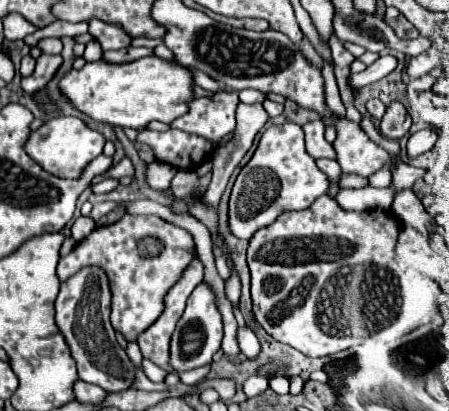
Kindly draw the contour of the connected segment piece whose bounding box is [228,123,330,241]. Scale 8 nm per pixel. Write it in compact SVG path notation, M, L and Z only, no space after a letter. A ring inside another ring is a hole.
M296 123L272 125L264 131L258 151L254 151L252 159L242 167L232 187L228 205L230 233L238 239L250 241L258 229L268 227L280 213L290 209L306 209L316 197L326 195L328 189L328 177L316 167L315 159L306 151L302 127Z

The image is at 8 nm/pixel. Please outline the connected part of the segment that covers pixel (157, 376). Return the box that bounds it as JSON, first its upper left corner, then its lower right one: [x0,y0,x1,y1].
[142,359,166,383]

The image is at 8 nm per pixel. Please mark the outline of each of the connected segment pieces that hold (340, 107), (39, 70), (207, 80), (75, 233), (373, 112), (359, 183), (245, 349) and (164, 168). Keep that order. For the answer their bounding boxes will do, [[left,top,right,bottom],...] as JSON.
[[321,61,346,117],[22,55,62,93],[194,71,222,91],[72,217,96,243],[366,99,386,119],[338,173,368,189],[236,327,260,359],[148,162,178,189]]

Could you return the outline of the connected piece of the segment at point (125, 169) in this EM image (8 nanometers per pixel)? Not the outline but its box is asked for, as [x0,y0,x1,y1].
[91,157,134,186]

